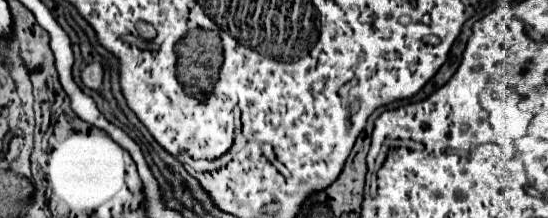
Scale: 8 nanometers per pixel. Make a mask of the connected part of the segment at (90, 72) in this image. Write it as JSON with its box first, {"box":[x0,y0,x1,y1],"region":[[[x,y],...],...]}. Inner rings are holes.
{"box":[81,63,103,89],"region":[[[89,63],[87,67],[83,67],[81,71],[81,79],[87,87],[91,89],[101,89],[103,85],[103,63]]]}

